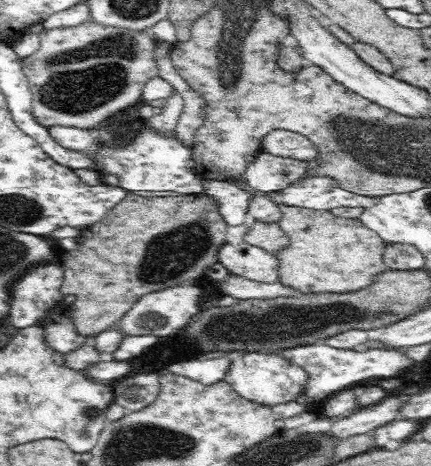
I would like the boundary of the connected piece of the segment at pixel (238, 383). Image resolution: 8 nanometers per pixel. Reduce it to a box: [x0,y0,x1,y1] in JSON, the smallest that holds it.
[224,352,306,407]

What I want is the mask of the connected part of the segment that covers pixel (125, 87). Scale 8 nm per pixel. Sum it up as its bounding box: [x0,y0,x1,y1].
[22,19,159,130]

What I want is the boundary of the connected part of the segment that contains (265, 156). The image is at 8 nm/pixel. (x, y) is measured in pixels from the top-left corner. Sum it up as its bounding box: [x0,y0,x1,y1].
[230,151,308,192]

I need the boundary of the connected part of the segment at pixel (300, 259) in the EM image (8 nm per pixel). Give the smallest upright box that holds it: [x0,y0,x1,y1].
[278,206,389,294]

